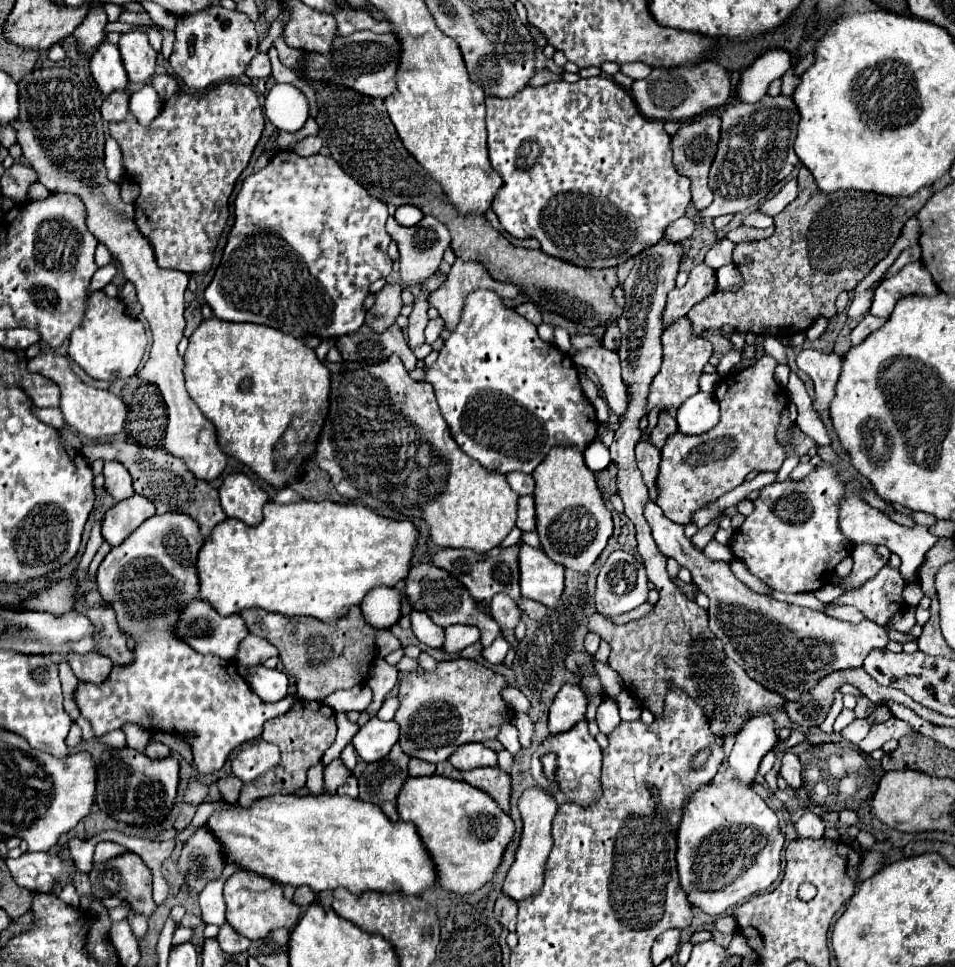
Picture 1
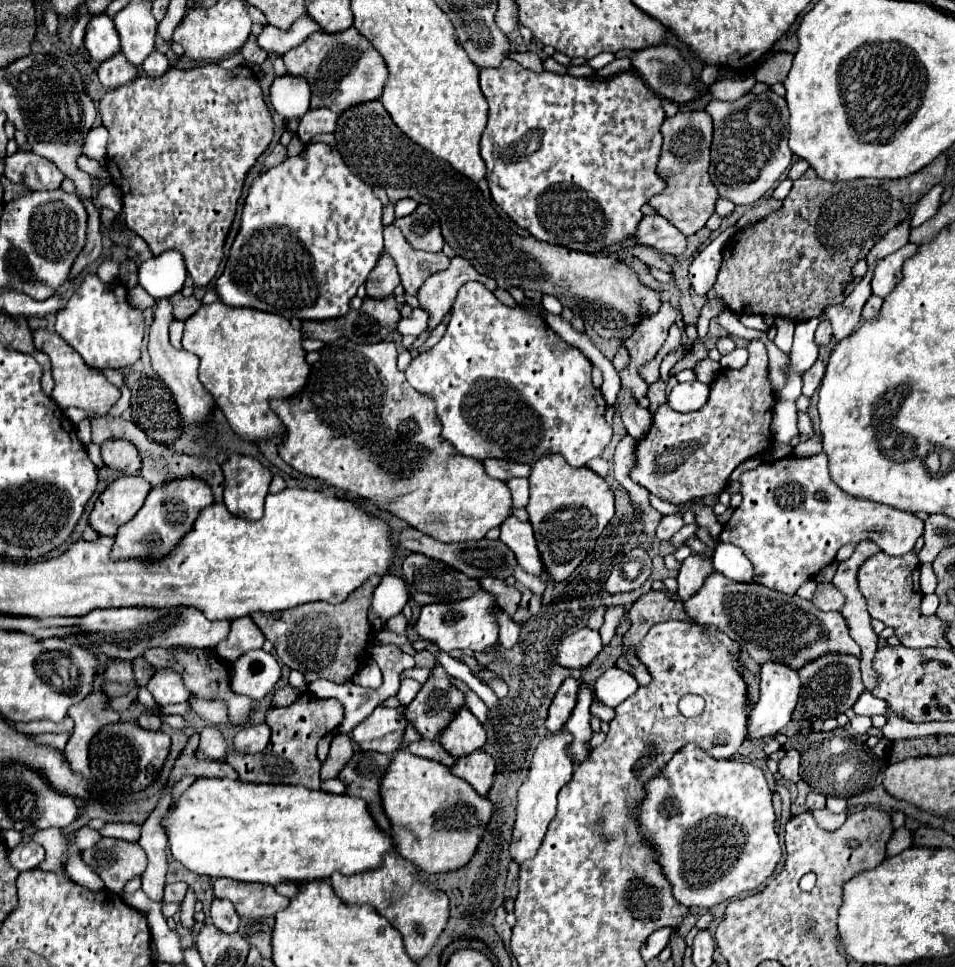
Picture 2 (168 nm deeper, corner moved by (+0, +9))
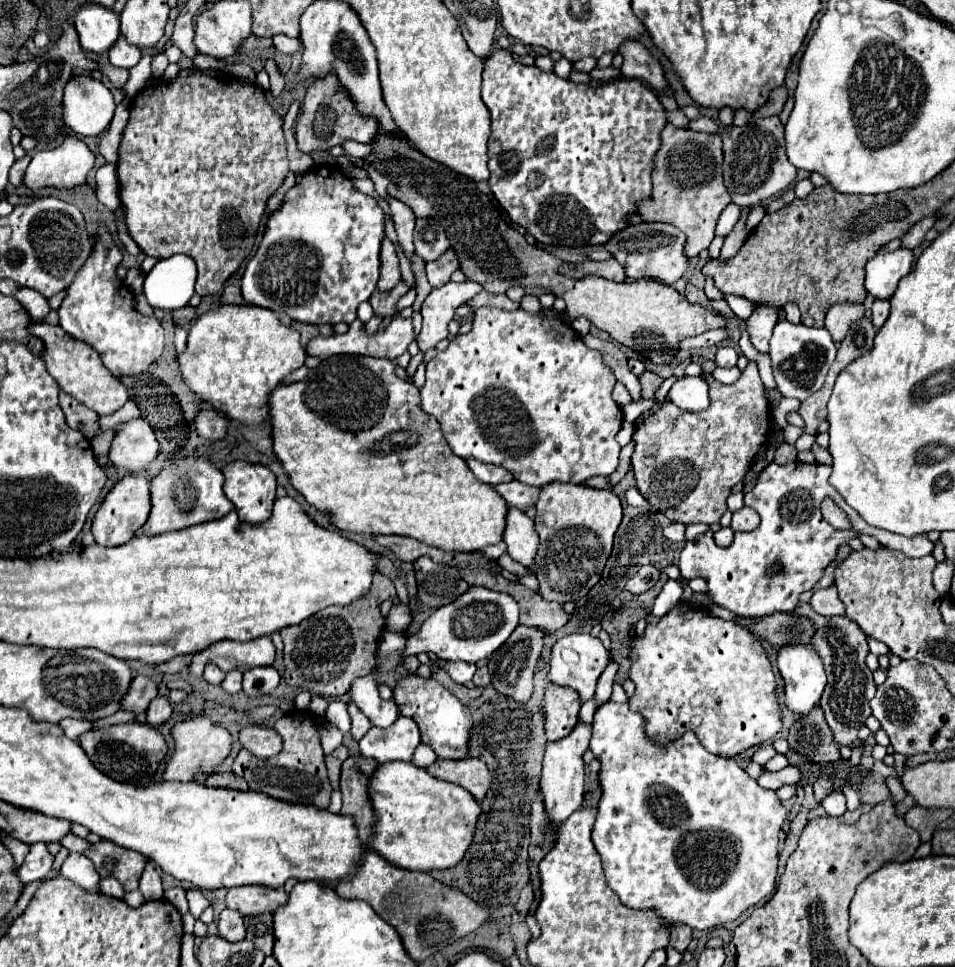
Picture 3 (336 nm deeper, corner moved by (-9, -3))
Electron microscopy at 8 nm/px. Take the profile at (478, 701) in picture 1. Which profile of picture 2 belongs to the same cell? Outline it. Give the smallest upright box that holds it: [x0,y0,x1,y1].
[407,664,465,740]

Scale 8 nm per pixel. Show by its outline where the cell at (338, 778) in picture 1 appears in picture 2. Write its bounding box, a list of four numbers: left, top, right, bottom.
[321,734,353,780]

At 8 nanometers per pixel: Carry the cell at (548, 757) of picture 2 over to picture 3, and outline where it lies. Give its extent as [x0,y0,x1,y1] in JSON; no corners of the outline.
[540,722,590,830]

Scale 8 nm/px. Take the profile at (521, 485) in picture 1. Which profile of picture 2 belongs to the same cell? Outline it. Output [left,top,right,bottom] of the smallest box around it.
[483,458,531,482]

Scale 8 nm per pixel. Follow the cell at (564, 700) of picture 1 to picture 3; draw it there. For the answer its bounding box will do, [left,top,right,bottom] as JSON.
[544,684,582,740]

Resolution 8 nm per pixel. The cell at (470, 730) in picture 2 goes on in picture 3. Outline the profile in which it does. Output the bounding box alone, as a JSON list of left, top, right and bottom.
[394,676,474,760]

